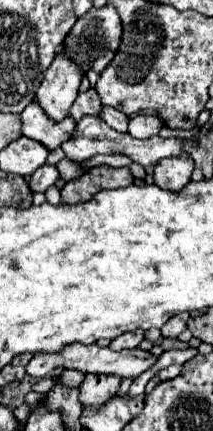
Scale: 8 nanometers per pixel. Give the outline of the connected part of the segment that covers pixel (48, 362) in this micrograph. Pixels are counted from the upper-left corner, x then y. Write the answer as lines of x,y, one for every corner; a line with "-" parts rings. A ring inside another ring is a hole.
70,343
68,347
62,347
62,351
50,353
50,355
34,355
32,361
26,365
26,373
32,377
48,377
56,369
80,369
84,373
114,373
122,379
130,377
136,379
140,373
148,371
156,363
156,355
150,351
144,351
140,347
126,349
126,351
112,351
110,347
98,347
96,343
84,345
84,343

